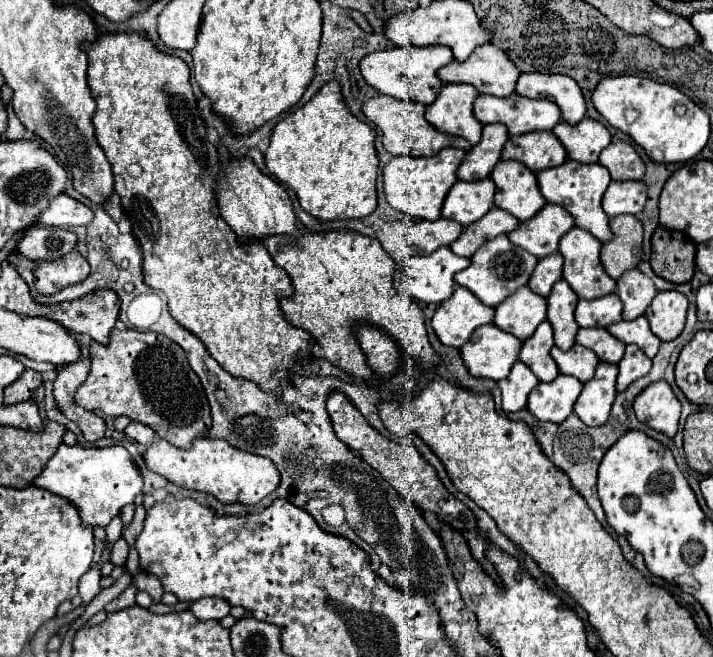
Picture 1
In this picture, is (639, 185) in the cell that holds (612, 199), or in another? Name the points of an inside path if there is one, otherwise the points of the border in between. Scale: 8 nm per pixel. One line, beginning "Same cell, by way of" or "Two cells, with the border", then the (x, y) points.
Same cell, by way of (624, 188)

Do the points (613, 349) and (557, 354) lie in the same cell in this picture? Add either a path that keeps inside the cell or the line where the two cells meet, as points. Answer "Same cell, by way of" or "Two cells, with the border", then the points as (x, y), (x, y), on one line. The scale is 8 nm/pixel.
Two cells, with the border (576, 343), (589, 350), (593, 350), (600, 361)

